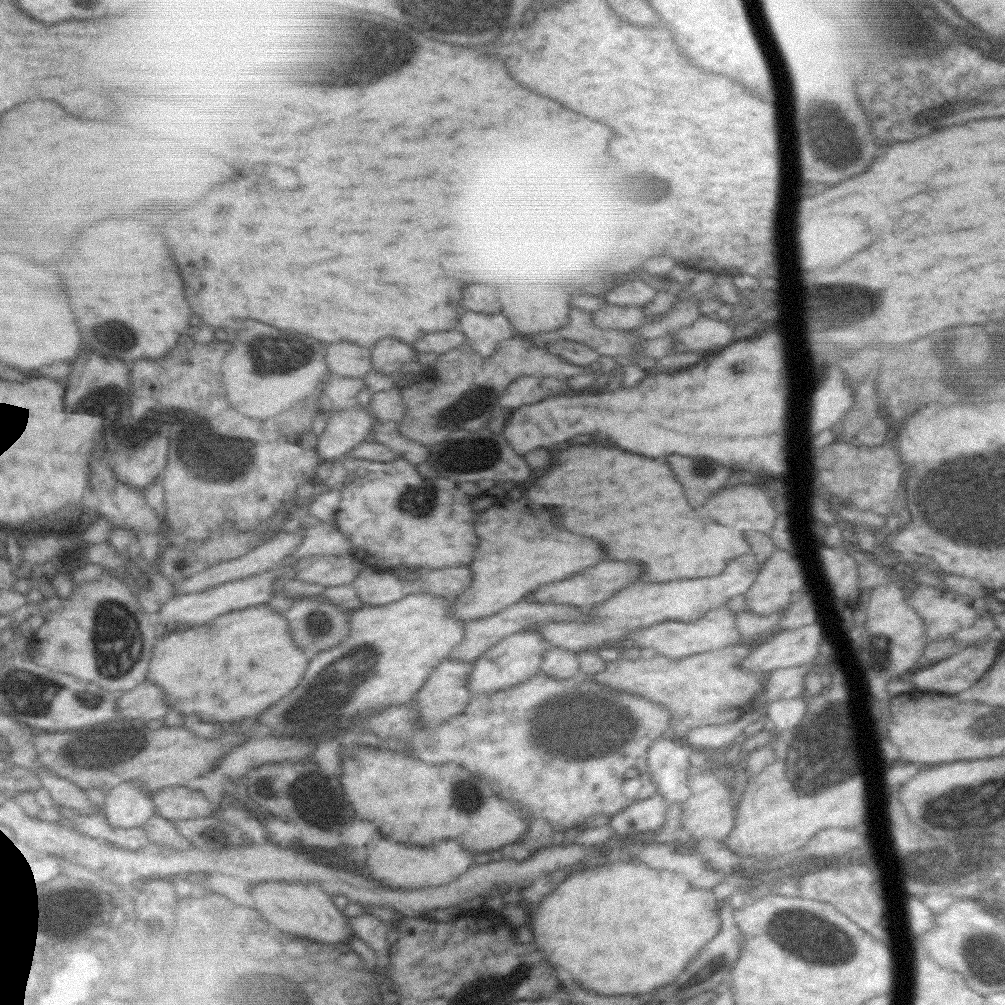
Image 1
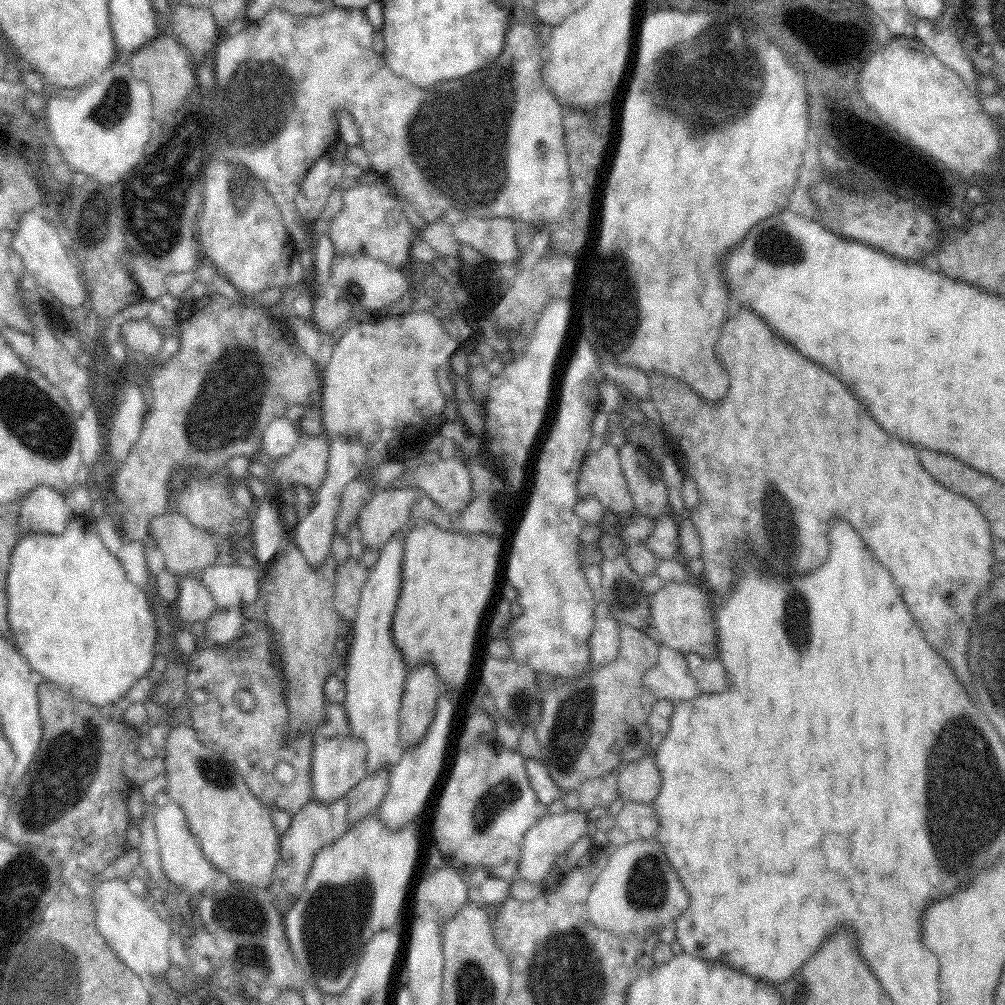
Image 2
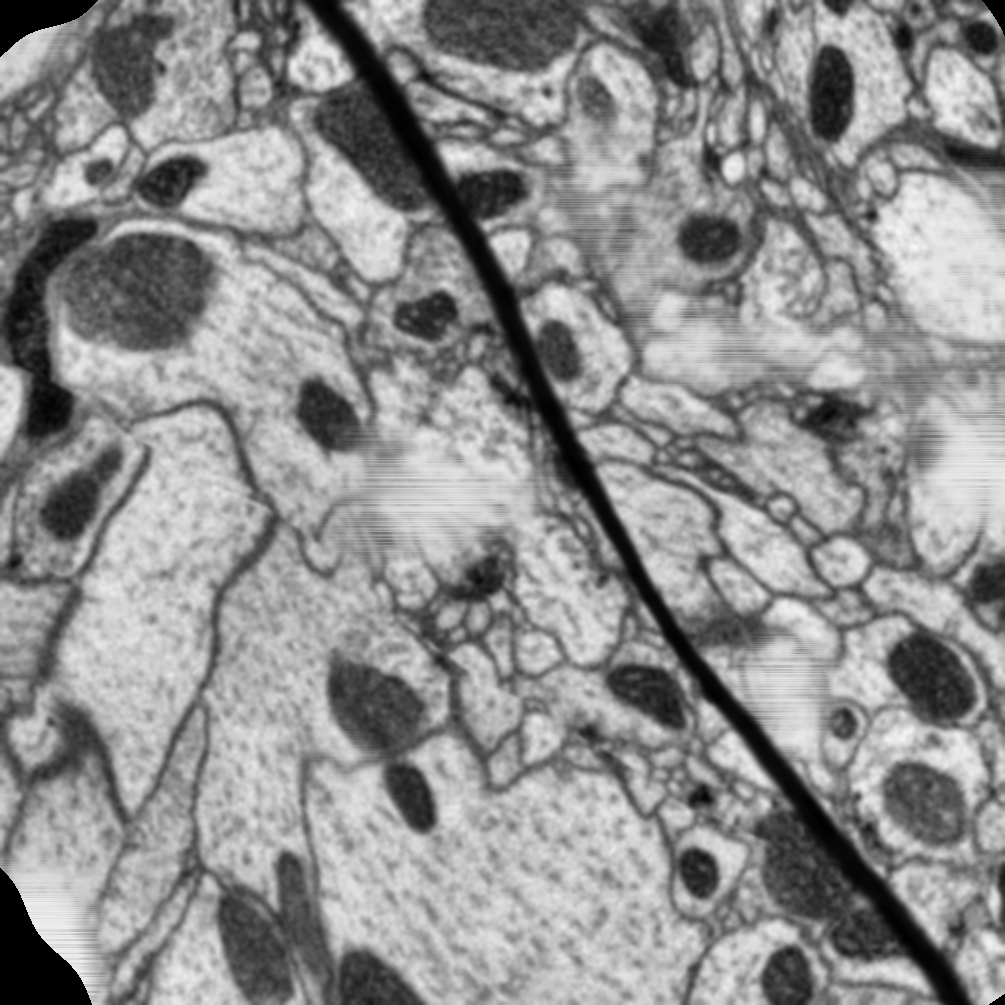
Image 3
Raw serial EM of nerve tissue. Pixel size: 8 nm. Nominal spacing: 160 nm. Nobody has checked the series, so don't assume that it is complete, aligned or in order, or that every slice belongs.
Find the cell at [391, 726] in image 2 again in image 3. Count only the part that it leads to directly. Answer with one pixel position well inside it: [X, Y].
[765, 546]

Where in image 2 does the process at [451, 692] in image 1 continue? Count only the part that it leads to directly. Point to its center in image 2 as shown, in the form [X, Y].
[315, 825]

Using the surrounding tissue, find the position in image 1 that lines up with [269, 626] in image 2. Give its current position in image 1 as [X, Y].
[647, 718]

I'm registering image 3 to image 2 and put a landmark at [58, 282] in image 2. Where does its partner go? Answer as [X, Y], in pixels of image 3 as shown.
[754, 23]

